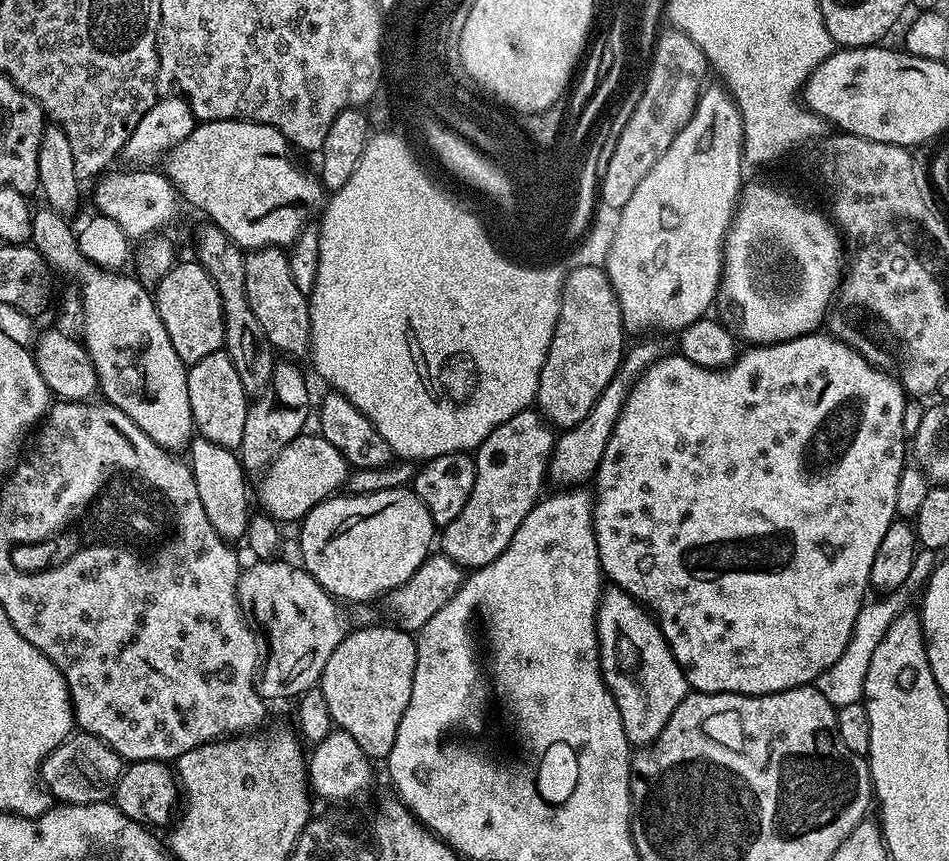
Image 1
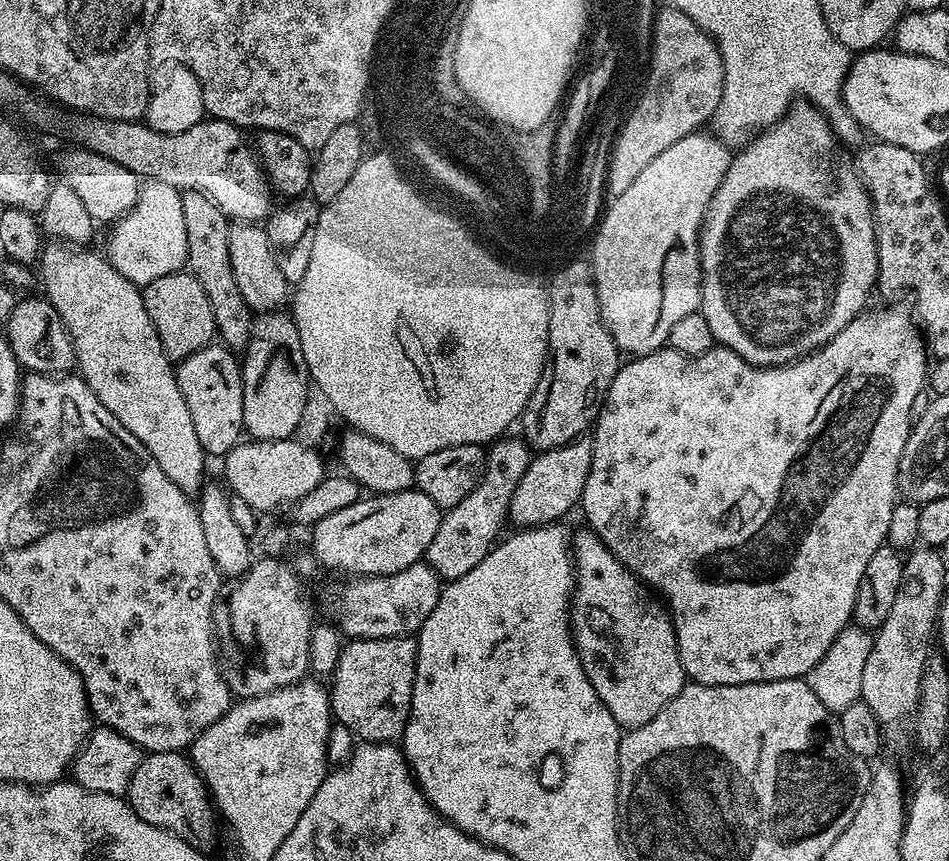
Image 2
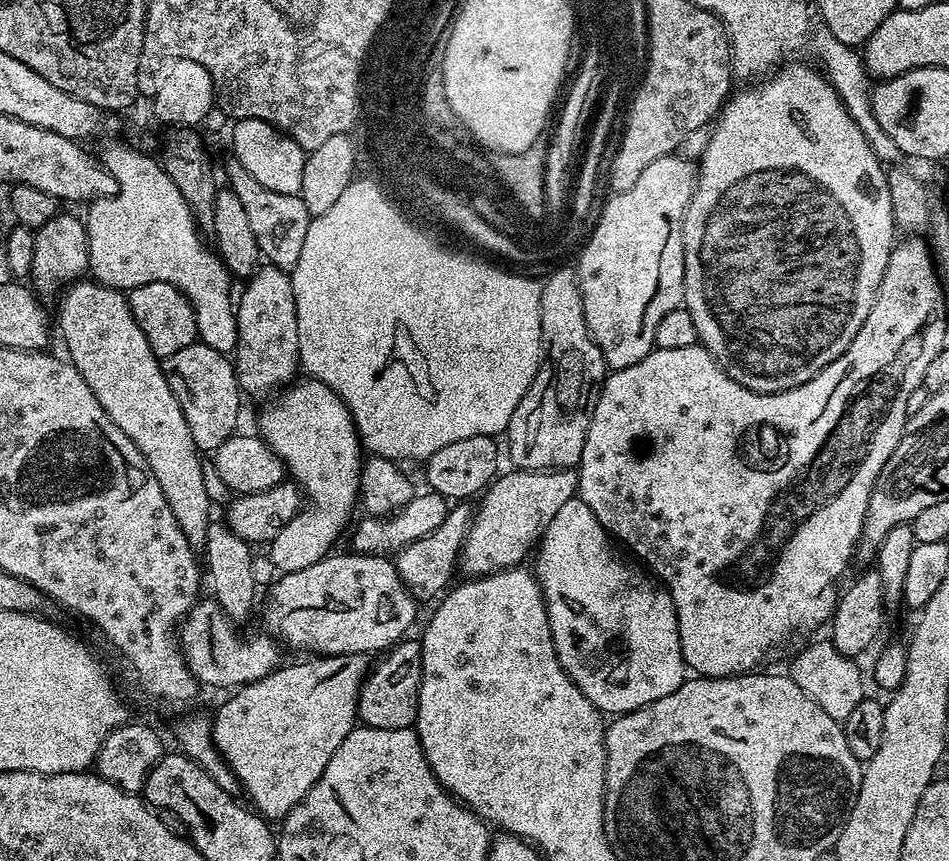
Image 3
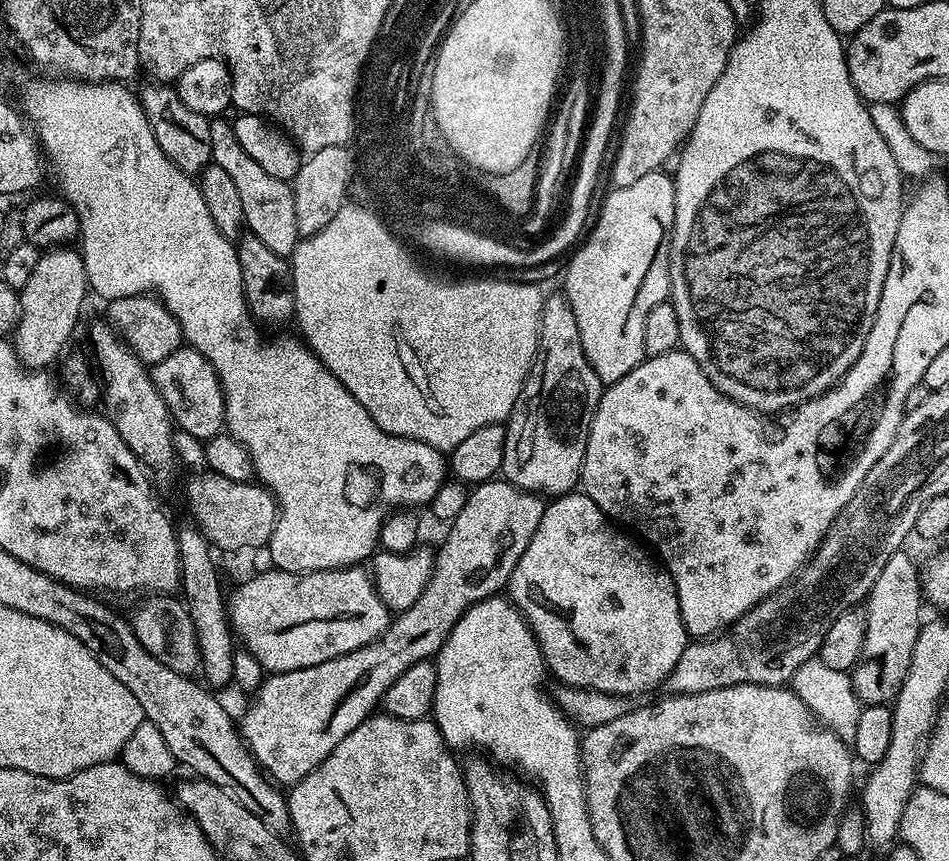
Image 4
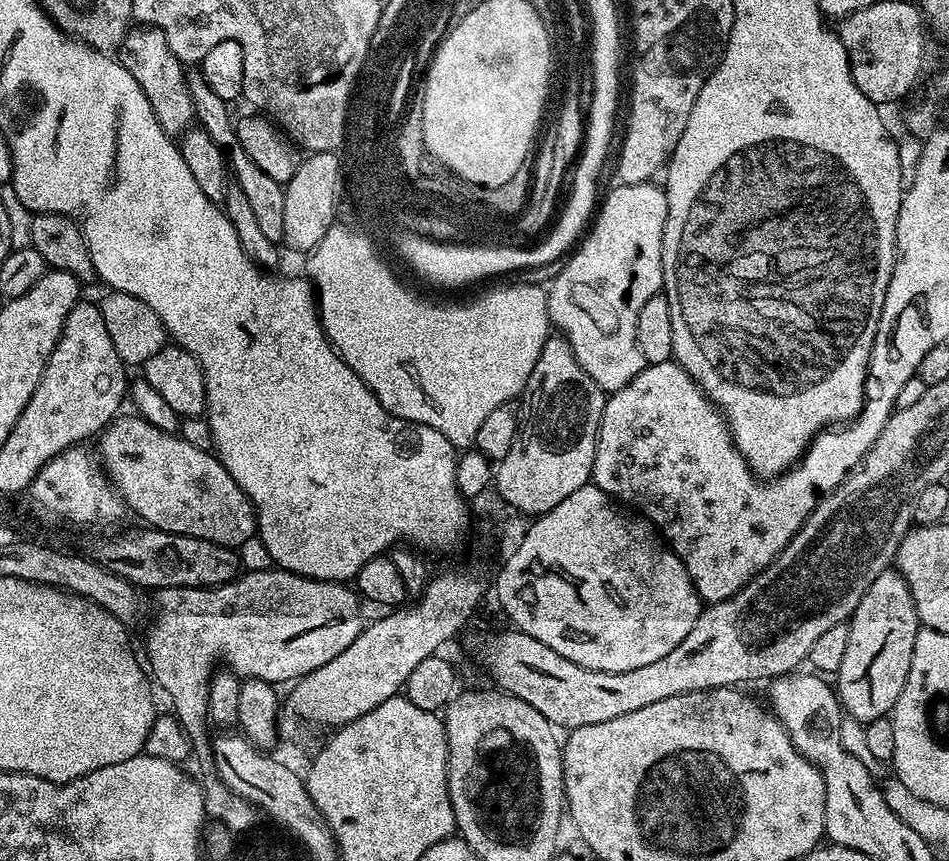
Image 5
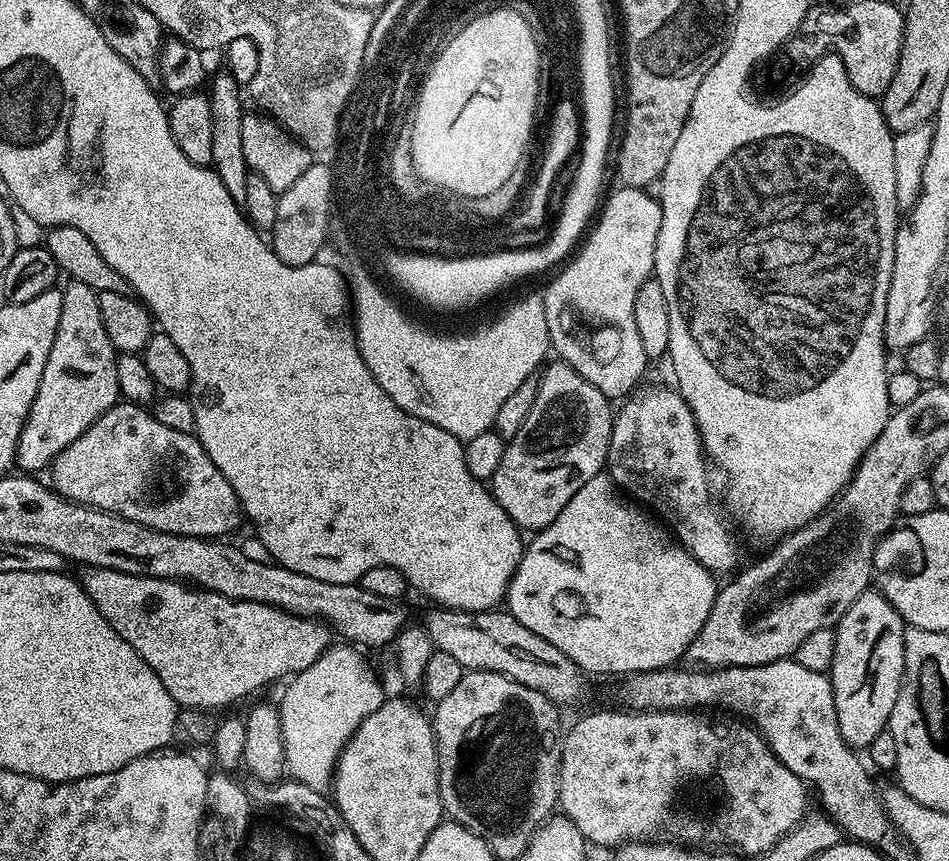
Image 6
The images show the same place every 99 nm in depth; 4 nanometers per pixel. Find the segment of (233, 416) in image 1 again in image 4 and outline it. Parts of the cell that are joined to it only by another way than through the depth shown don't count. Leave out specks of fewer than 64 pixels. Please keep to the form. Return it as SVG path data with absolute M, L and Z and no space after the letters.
M182 346L170 354L170 358L162 358L162 362L151 365L152 381L162 394L162 402L172 415L172 423L176 428L186 430L186 434L194 434L194 438L205 441L221 435L225 431L224 423L224 391L220 385L218 374L198 350Z

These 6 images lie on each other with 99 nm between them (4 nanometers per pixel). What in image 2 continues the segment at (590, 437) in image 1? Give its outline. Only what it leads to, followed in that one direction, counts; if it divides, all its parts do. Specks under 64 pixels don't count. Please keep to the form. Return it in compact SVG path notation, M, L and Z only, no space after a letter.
M587 435L557 448L536 452L526 474L522 474L522 482L518 482L514 490L514 498L508 507L508 520L516 523L517 529L563 521L563 516L580 503L582 490L586 490L586 478L590 474L591 461L592 441Z

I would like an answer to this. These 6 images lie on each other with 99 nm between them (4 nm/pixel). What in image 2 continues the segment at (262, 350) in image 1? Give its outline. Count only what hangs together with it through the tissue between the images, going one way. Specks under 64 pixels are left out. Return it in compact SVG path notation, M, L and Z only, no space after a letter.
M181 192L182 219L186 226L187 271L198 278L198 286L206 290L206 298L210 298L210 310L214 310L216 335L225 348L243 350L248 347L252 333L254 313L249 308L246 298L238 294L238 285L234 282L234 269L230 267L230 240L226 214L206 198L206 194L197 192Z

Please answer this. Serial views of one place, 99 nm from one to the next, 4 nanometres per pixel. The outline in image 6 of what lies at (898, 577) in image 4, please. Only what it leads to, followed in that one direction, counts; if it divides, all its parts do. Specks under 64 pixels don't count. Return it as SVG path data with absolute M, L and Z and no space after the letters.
M879 590L863 592L842 614L835 626L834 662L830 669L830 679L834 690L834 710L838 710L838 730L842 730L842 738L849 747L867 750L870 742L878 738L888 726L888 719L894 710L894 702L898 702L898 690L904 677L904 630L905 623L898 610L890 606L888 599Z

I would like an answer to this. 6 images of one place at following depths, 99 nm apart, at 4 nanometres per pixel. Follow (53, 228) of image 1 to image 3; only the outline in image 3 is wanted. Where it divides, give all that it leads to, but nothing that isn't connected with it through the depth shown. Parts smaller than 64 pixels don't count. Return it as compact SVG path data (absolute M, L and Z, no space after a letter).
M84 278L71 285L59 300L60 336L68 347L67 359L72 361L78 374L82 374L94 398L98 398L98 406L106 410L110 422L114 422L114 426L118 426L118 430L138 446L142 458L146 458L154 478L158 478L158 486L162 486L162 494L166 494L166 502L178 526L192 547L203 549L214 505L206 494L202 479L202 453L194 438L190 438L186 414L182 414L182 406L178 406L178 398L174 398L174 390L170 390L170 382L166 382L161 357L150 350L150 342L146 342L146 334L142 334L142 326L138 326L138 322L134 322L134 314L130 314L127 295L121 289L108 288L91 278Z

